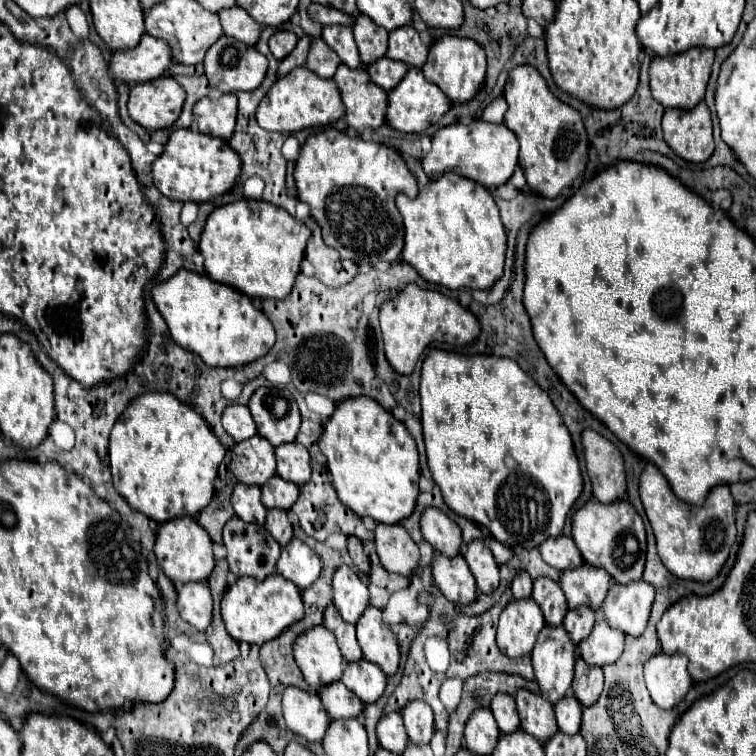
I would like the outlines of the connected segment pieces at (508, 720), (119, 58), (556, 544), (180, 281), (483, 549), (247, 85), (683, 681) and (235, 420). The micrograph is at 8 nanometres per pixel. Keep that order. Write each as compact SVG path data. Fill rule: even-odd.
M495 695L495 699L491 699L491 713L501 729L501 733L513 733L519 729L519 715L517 715L517 707L515 707L515 699L511 695Z
M145 33L137 47L113 53L109 71L115 79L137 85L159 79L169 69L171 61L171 47L163 39Z
M559 535L555 539L545 539L539 547L545 563L549 563L551 567L565 571L565 569L575 569L579 565L583 565L583 557L579 553L579 549L575 547L571 537Z
M177 271L169 281L153 289L153 301L163 315L173 339L193 351L211 367L241 367L263 357L275 343L275 331L263 311L233 287L215 283L195 271Z
M475 539L465 547L463 557L469 563L469 569L477 581L479 591L493 593L499 585L499 565L495 563L487 543L483 543L481 539Z
M223 35L205 55L205 77L213 89L221 93L237 93L237 91L253 91L261 85L267 73L267 59L255 47L245 45L233 37Z
M657 653L645 663L645 683L651 699L659 707L671 709L679 705L693 685L687 673L687 657Z
M231 403L231 405L223 411L223 421L221 421L221 423L223 423L225 431L235 439L235 443L245 441L245 439L251 439L251 437L257 433L255 421L253 421L247 405Z

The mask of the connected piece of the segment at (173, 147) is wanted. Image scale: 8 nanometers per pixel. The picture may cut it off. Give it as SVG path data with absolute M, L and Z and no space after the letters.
M175 129L165 145L165 151L153 163L155 187L173 201L205 203L213 197L225 195L237 183L241 173L241 159L227 141L203 135L193 129Z

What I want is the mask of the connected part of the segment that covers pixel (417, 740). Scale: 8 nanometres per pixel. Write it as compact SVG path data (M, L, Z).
M411 701L407 707L401 711L407 735L411 743L415 745L427 745L433 737L435 725L433 725L433 709L427 707L423 701Z

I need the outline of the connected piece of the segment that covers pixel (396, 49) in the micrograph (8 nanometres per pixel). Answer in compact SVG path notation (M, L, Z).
M399 27L389 33L389 51L387 57L393 61L403 61L409 67L423 67L427 61L429 49L421 43L419 33L411 27Z

